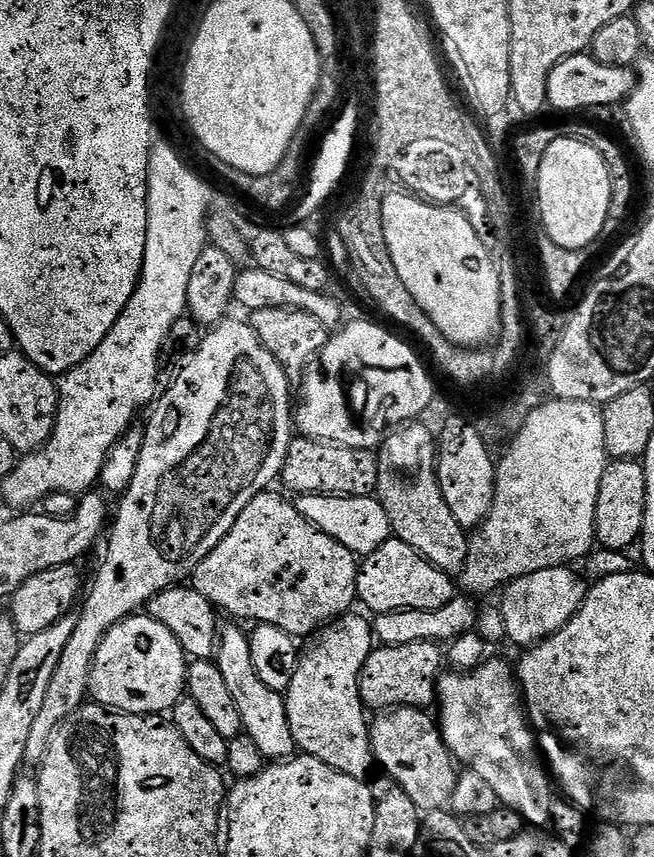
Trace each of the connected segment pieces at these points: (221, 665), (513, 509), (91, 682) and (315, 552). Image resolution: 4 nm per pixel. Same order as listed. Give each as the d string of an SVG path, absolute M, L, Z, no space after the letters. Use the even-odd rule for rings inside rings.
M228 622L228 623L232 623L232 624L221 623L217 627L217 646L216 646L216 651L214 653L214 662L215 665L222 671L222 678L225 679L226 687L229 688L230 694L233 695L235 705L238 706L238 712L242 717L245 735L248 735L250 738L254 739L254 744L258 746L258 750L262 751L262 754L264 755L265 759L271 761L280 760L280 759L289 759L295 753L296 747L294 743L292 730L290 730L290 724L288 724L287 712L285 708L286 706L285 697L280 692L270 689L268 686L266 686L264 682L262 682L261 678L258 677L257 670L254 669L254 662L250 653L250 644L248 640L249 635L246 632L243 632L243 630L240 627L234 625L237 623L234 622Z
M557 398L551 401L545 401L530 412L522 430L513 435L504 448L502 458L497 459L494 506L487 520L469 539L468 557L462 569L469 593L488 592L496 587L499 589L538 570L574 564L592 548L595 549L598 490L610 463L606 450L604 412L601 405L590 401Z
M133 614L105 634L88 673L88 691L95 703L117 712L164 714L185 695L189 667L184 647L162 622L147 614Z
M260 492L234 516L230 531L193 568L190 584L221 613L229 612L232 615L229 617L241 616L256 624L273 624L291 636L308 638L329 621L347 613L352 603L357 603L357 571L356 553L315 528L291 499L283 500L276 492Z

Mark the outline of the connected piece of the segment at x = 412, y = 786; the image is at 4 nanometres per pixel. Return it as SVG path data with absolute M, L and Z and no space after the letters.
M394 708L379 713L377 720L371 721L372 752L375 763L388 771L387 775L395 780L415 802L420 810L440 810L454 800L454 786L458 775L458 764L448 747L444 744L444 736L440 725L422 708Z

